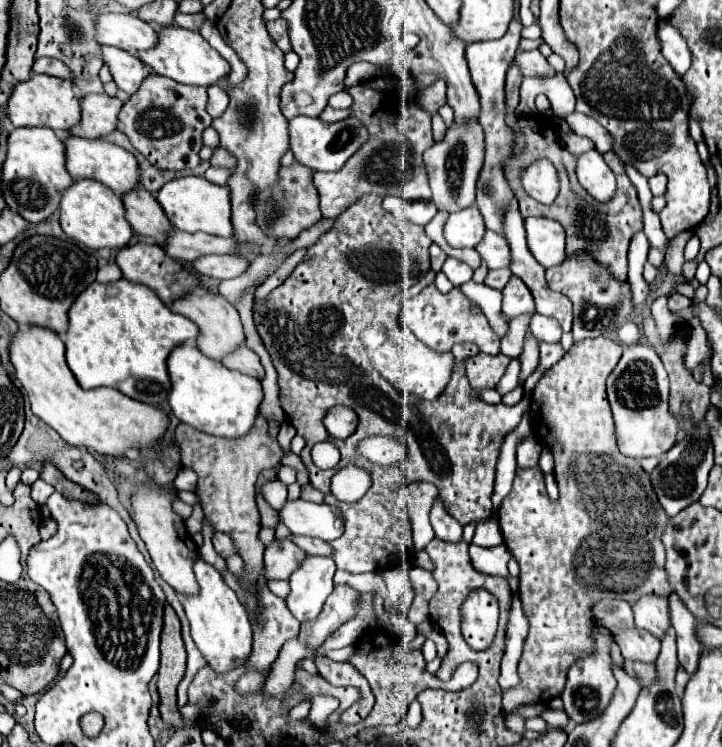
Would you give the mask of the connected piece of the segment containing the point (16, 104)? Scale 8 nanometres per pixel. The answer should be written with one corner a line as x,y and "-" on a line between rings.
39,74
35,78
19,82
13,88
5,114
13,122
13,126
47,126
51,130
69,130
81,120
81,106
77,104
77,96
69,80

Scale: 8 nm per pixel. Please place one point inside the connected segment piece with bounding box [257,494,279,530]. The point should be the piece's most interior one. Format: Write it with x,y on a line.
269,519

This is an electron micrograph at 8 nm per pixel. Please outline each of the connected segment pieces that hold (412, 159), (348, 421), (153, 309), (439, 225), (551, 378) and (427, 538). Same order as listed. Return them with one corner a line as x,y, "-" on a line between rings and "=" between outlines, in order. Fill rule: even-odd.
373,78
353,86
349,90
353,96
353,116
359,118
371,132
371,138
359,152
355,152
341,170
337,172
315,172
313,182
319,192
319,208
323,218
337,218
349,204
353,204
363,194
397,194
403,200
431,200
431,188
427,182
427,170
423,164
423,152
431,148
431,116
419,106
411,106
409,118
387,124
373,116
-
395,166
395,170
393,170
-
395,174
395,180
393,180
=
331,408
331,412
327,412
323,424
327,428
327,432
333,436
333,438
347,438
355,432
357,428
357,416
355,412
351,412
349,408
=
125,278
111,284
95,282
69,308
67,364
83,390
109,386
139,402
161,404
171,390
165,364
171,348
195,340
197,334
199,328
185,316
171,312
151,288
=
437,212
437,216
425,226
427,236
429,236
435,244
439,244
443,250
449,246
449,244
445,242
445,238
443,238
443,224
445,224
447,216
449,216
449,214
445,214
445,212
=
587,338
571,346
571,350
539,380
533,390
531,426
555,456
555,478
559,482
559,500
551,502
545,492
544,474
537,468
517,469
513,490
503,498
499,508
499,528
505,546
519,562
519,596
523,612
529,620
523,654
518,663
521,682
511,692
503,692
503,714
509,716
517,706
557,698
565,688
569,666
593,652
591,640
591,604
601,598
623,598
633,604
645,594
669,596
665,574
665,550
661,532
667,524
667,514
657,502
649,474
641,466
623,456
615,444
613,416
605,394
605,380
621,358
621,344
609,338
=
427,482
407,484
401,488
399,498
407,502
407,510
413,520
413,532
415,532
415,552
421,552
435,538
429,514
437,498
437,488

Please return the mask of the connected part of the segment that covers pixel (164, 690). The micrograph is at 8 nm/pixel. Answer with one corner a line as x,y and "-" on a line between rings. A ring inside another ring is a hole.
165,604
163,632
161,632
161,668
157,672
157,690
159,690
159,712
165,724
181,728
183,720
177,708
177,684
185,674
185,644
181,638
181,624
175,610

